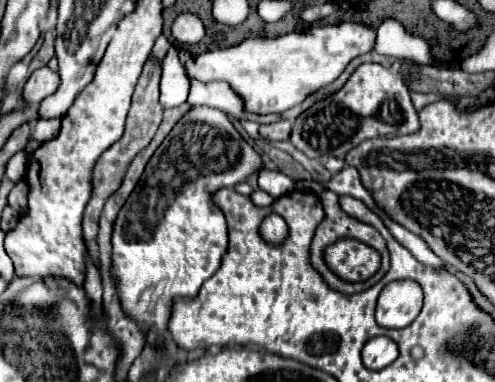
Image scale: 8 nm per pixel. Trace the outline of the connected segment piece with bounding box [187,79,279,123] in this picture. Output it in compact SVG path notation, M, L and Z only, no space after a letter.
M191 79L191 89L189 89L189 105L209 105L215 109L221 109L225 113L235 115L237 119L251 119L259 123L275 123L279 121L279 115L267 115L267 117L255 117L243 113L243 101L235 91L223 83L223 81L213 81L213 83L199 83L197 79Z

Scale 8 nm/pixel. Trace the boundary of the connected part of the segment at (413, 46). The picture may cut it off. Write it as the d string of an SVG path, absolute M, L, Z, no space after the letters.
M385 19L379 25L373 51L395 59L413 60L422 64L432 62L429 44L419 36L408 34L395 19Z

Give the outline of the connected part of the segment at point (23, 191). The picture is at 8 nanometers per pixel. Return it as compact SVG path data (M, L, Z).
M19 181L13 191L9 193L9 207L13 207L17 213L25 213L27 209L27 193L29 193L29 185L25 181Z

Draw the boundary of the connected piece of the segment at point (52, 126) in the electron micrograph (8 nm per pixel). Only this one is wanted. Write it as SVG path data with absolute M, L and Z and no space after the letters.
M41 119L41 121L37 121L37 125L31 133L31 139L35 139L37 143L43 143L43 141L55 137L59 133L59 127L61 127L59 119Z

